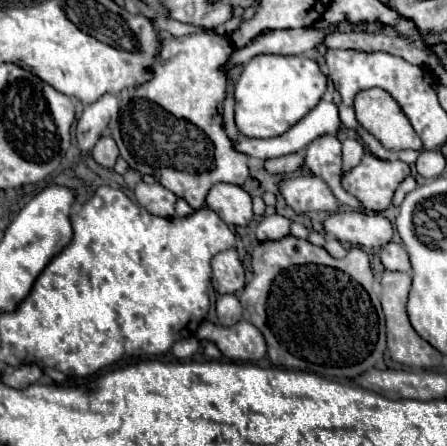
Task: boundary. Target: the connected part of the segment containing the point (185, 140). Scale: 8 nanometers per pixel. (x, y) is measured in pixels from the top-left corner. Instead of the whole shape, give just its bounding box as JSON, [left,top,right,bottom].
[112,34,248,210]

